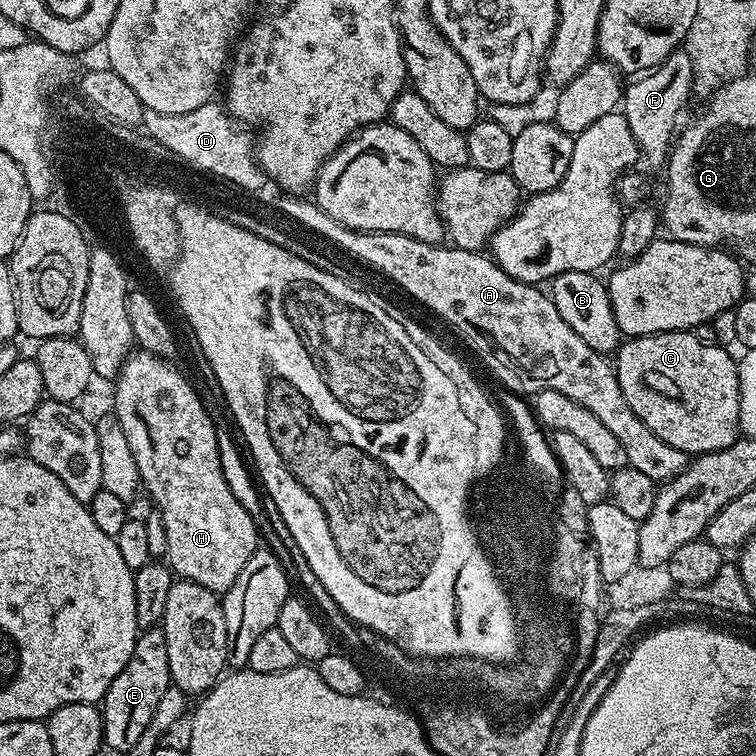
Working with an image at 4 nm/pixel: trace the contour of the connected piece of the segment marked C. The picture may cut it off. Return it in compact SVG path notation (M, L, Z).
M692 330L659 332L653 336L634 336L621 343L614 356L618 386L630 402L630 410L670 446L689 454L717 452L728 448L741 435L740 369L737 357L727 347L700 342Z

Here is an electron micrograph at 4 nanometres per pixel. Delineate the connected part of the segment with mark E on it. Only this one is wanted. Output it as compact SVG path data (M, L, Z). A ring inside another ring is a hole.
M163 627L141 631L134 642L134 654L130 654L130 662L126 662L126 666L122 666L122 674L110 682L102 701L104 744L120 754L127 754L145 733L162 694L166 693L171 684L170 658L166 658Z

